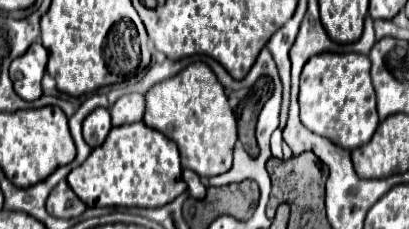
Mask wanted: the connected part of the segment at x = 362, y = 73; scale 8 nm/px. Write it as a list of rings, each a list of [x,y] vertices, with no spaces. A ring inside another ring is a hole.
[[[322,53],[312,57],[300,77],[300,119],[304,127],[316,135],[328,137],[332,143],[342,145],[344,149],[356,149],[366,145],[380,117],[376,113],[376,95],[370,77],[370,59],[360,53]]]

